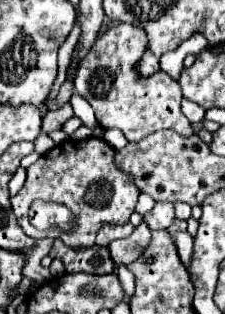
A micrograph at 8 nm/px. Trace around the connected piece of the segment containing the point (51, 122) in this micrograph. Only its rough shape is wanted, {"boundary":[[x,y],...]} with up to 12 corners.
{"boundary":[[71,103],[43,115],[43,133],[57,131],[73,117]]}

